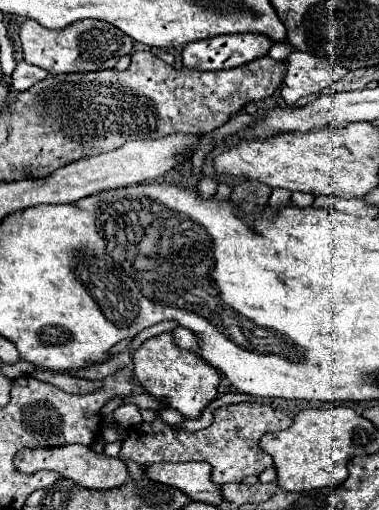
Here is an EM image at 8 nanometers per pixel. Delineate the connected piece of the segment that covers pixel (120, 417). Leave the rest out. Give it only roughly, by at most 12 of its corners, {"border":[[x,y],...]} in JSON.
{"border":[[119,405],[113,411],[115,423],[133,427],[141,423],[135,405]]}

